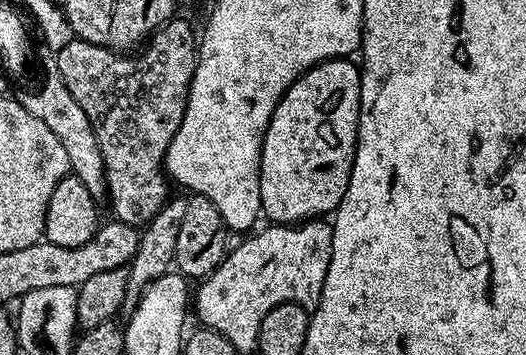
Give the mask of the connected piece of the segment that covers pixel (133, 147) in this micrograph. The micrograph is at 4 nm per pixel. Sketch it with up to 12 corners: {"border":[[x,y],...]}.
{"border":[[174,17],[157,57],[76,37],[55,53],[96,133],[112,214],[138,229],[171,193],[197,31]]}

